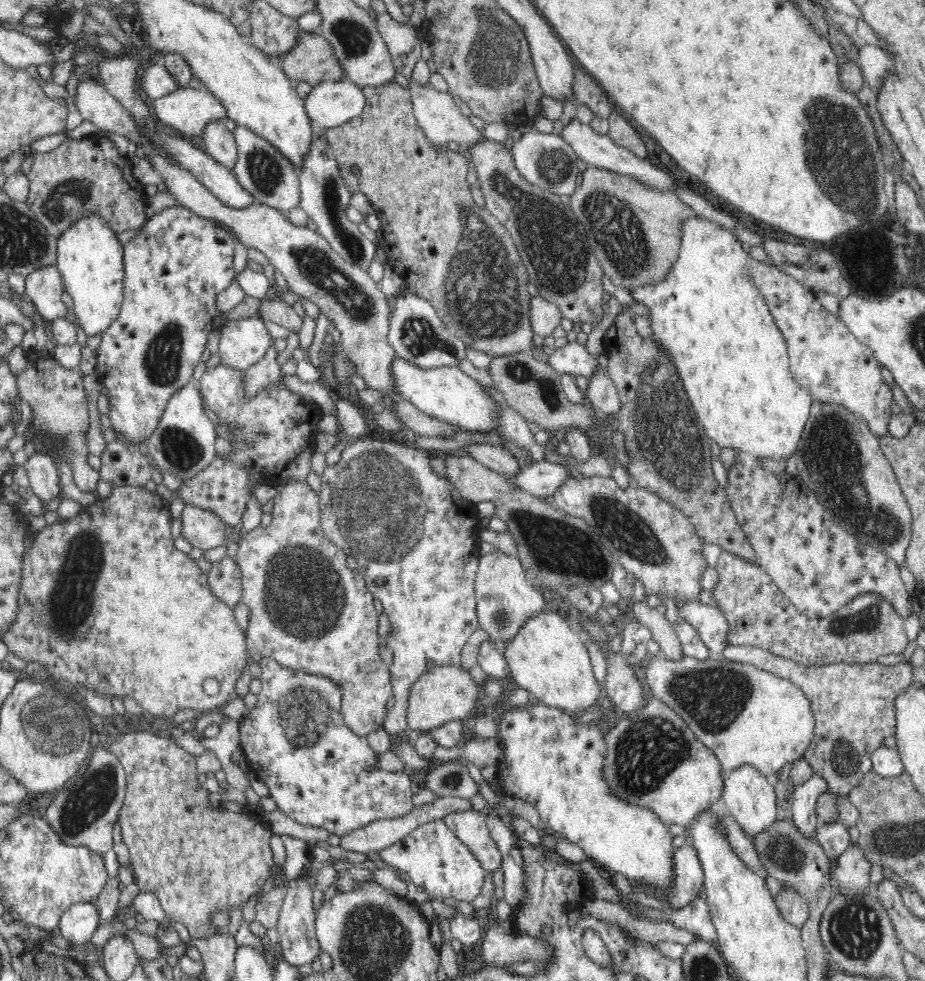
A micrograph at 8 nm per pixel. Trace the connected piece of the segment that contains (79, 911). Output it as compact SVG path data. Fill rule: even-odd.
M95 902L73 904L60 916L60 932L72 946L90 942L98 926L100 926L100 917Z

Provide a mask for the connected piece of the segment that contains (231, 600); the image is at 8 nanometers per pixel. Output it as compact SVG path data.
M226 556L226 564L212 564L210 582L212 592L233 608L241 602L241 572L234 558Z

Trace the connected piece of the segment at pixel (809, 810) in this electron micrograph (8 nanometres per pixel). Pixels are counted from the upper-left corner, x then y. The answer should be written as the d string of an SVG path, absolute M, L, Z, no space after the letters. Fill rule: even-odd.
M816 774L804 784L794 785L791 803L792 819L808 838L817 838L815 830L821 823L817 818L816 809L828 792L826 780Z

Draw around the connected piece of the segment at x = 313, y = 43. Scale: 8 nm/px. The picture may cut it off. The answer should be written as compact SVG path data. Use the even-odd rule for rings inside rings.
M299 30L298 44L276 62L295 82L308 82L312 87L322 81L344 81L346 73L330 47L330 42L317 33Z

